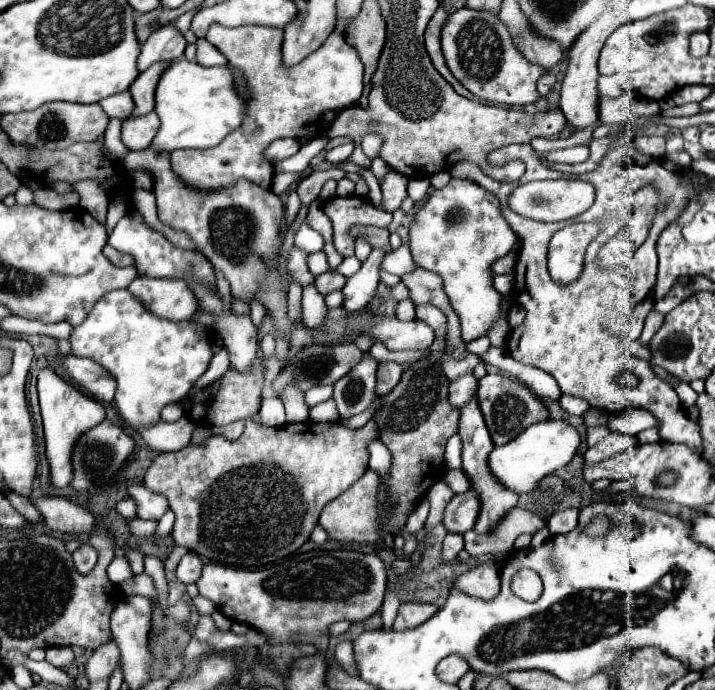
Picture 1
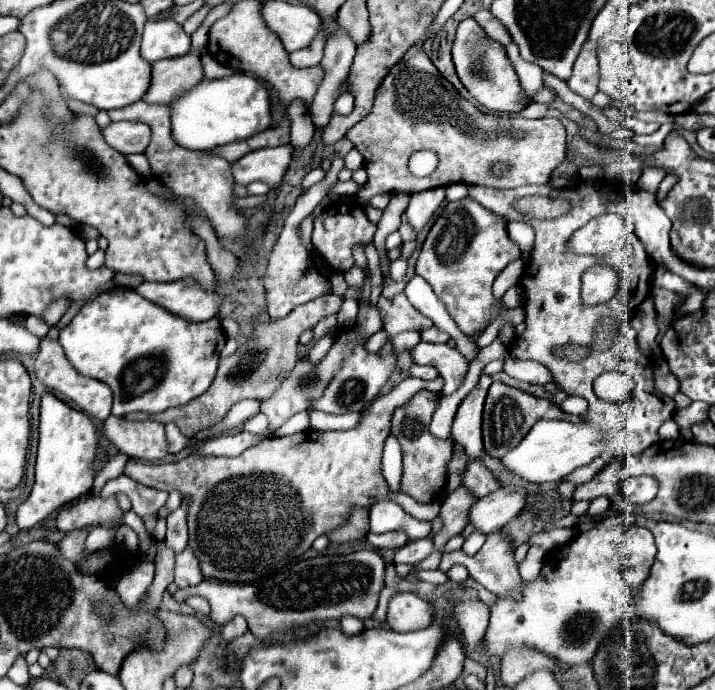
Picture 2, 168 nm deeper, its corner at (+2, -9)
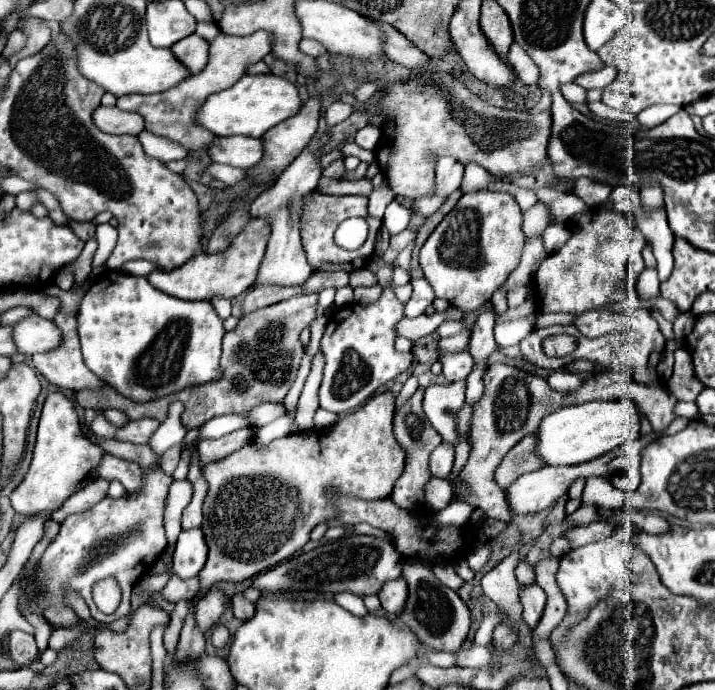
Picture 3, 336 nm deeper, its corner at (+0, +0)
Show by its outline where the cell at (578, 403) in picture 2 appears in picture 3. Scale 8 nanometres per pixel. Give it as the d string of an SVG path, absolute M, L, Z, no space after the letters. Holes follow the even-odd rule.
M555 370L547 378L547 382L549 382L549 386L553 390L569 394L569 392L575 392L583 384L583 378L579 374L575 374L575 372L569 372L569 370Z

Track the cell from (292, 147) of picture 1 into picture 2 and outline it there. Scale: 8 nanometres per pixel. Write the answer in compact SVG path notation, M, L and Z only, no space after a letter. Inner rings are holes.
M279 145L245 153L237 163L231 165L231 169L235 181L241 185L263 181L271 189L275 189L281 183L281 177L289 167L289 163L291 163L291 147Z

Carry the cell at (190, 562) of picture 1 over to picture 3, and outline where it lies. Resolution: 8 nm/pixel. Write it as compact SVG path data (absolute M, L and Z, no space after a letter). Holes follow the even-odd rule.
M199 528L181 532L173 554L171 572L177 574L179 578L193 578L205 566L205 560L207 560L207 544L203 532Z

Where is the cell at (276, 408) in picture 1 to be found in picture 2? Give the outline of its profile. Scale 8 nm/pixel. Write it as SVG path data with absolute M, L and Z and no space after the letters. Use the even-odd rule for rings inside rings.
M259 413L259 415L251 417L251 419L247 419L243 423L243 431L247 431L247 433L263 433L263 431L267 431L267 417L263 413Z

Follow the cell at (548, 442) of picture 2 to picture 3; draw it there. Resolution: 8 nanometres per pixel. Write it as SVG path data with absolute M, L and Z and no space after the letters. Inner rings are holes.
M631 398L611 402L585 402L579 406L559 408L541 420L537 430L535 454L547 466L573 466L591 462L615 446L639 438L639 412Z

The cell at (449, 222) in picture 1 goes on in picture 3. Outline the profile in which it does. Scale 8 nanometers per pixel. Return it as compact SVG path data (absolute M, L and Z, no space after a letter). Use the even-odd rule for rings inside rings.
M489 190L463 194L427 238L419 254L421 270L433 286L435 296L463 312L473 312L487 302L521 260L525 246L521 222L523 214L511 194Z

